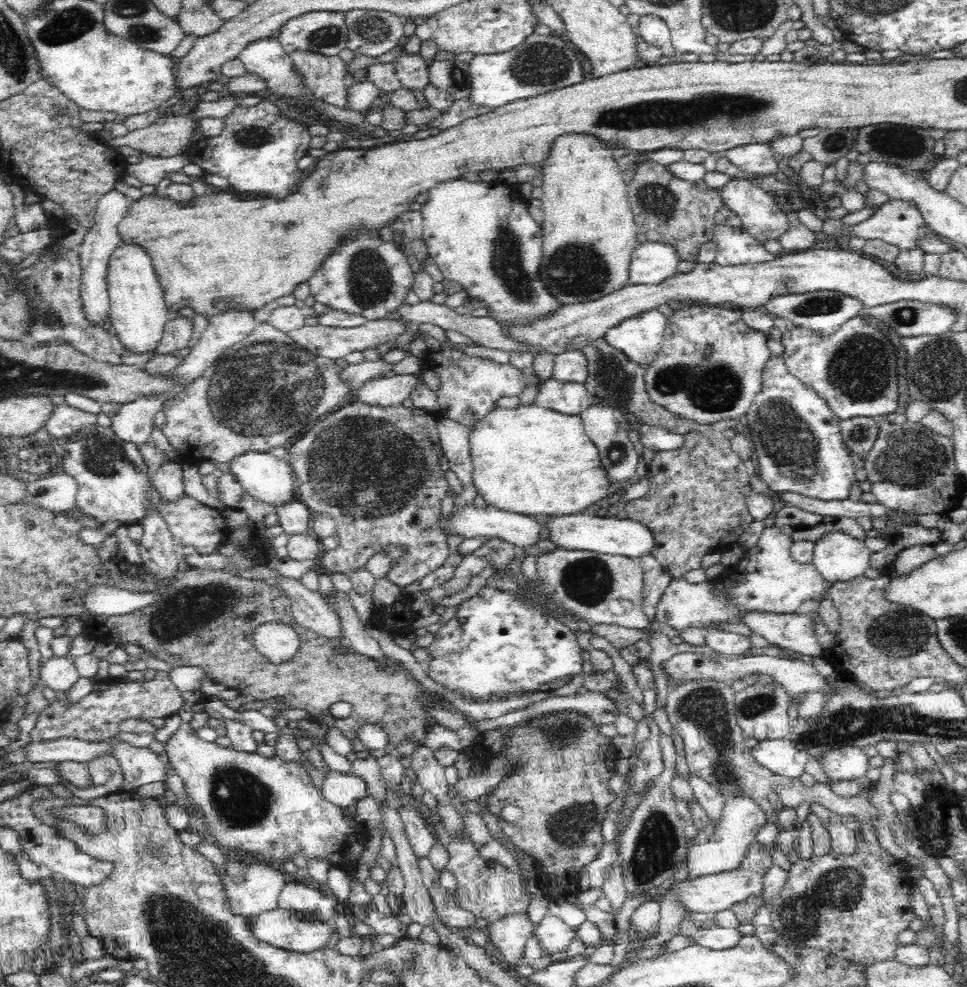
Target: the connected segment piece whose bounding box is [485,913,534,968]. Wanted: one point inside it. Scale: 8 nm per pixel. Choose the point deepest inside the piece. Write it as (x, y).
(510, 935)

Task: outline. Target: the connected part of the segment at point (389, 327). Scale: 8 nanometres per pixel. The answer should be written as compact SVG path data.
M390 318L389 320L366 321L358 328L332 328L322 325L302 325L300 328L288 330L287 335L294 340L295 345L304 350L313 352L318 356L332 358L344 358L348 353L354 351L364 351L373 348L377 344L387 340L395 340L397 336L406 332L406 326L402 319Z

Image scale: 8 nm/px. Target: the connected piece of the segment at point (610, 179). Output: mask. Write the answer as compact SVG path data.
M570 134L554 142L550 157L540 170L543 174L544 211L541 222L542 266L540 280L550 294L564 305L593 302L628 285L632 253L639 243L636 221L627 197L627 182L622 179L613 152L596 137L587 134Z

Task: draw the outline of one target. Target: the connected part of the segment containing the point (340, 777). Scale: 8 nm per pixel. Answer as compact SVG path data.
M330 770L323 781L321 792L326 800L344 808L367 797L367 786L360 777Z

